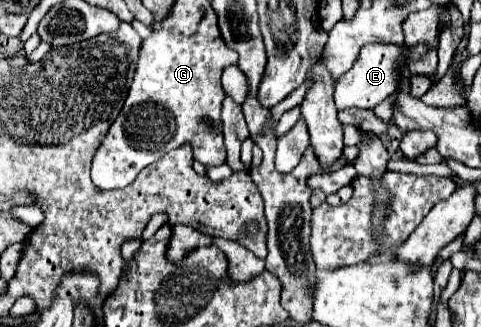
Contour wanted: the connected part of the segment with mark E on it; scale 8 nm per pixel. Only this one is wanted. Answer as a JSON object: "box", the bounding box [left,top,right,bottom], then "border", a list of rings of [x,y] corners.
{"box":[335,43,429,109],"border":[[[371,43],[363,45],[357,61],[353,67],[337,81],[335,85],[335,105],[337,109],[345,107],[359,107],[359,109],[373,109],[377,107],[385,97],[389,97],[401,79],[401,69],[407,67],[407,61],[419,61],[429,53],[429,43],[417,43],[415,47],[409,45],[381,45]]]}

